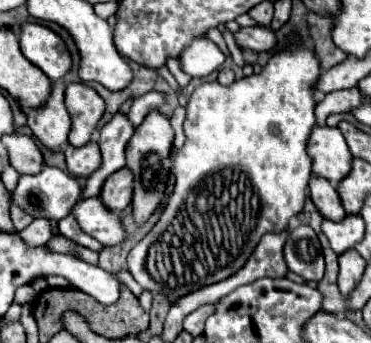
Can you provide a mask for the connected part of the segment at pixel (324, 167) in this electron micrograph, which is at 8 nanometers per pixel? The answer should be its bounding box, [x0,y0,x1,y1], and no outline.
[307,125,353,185]

